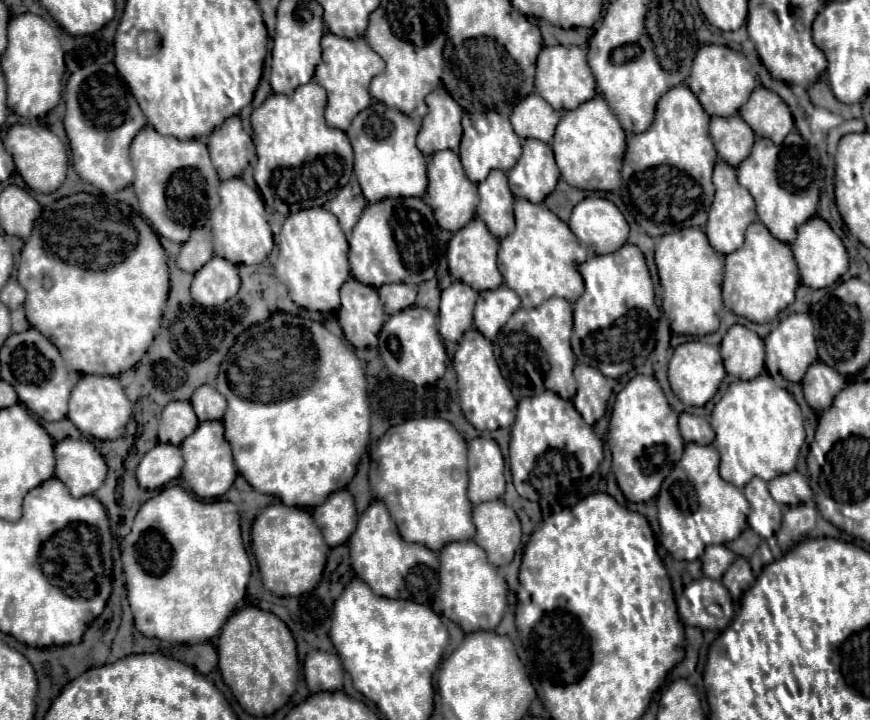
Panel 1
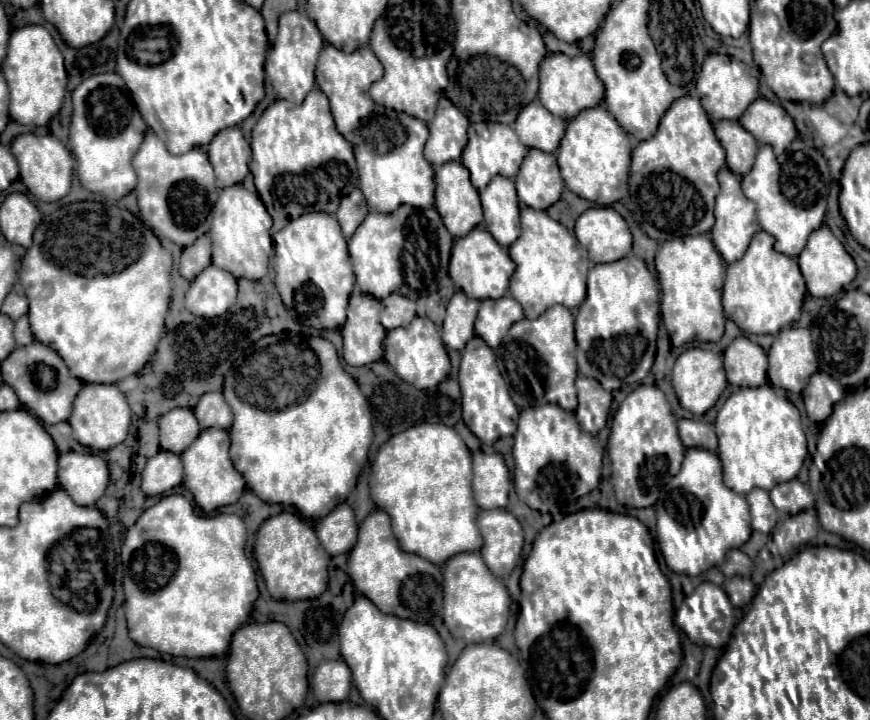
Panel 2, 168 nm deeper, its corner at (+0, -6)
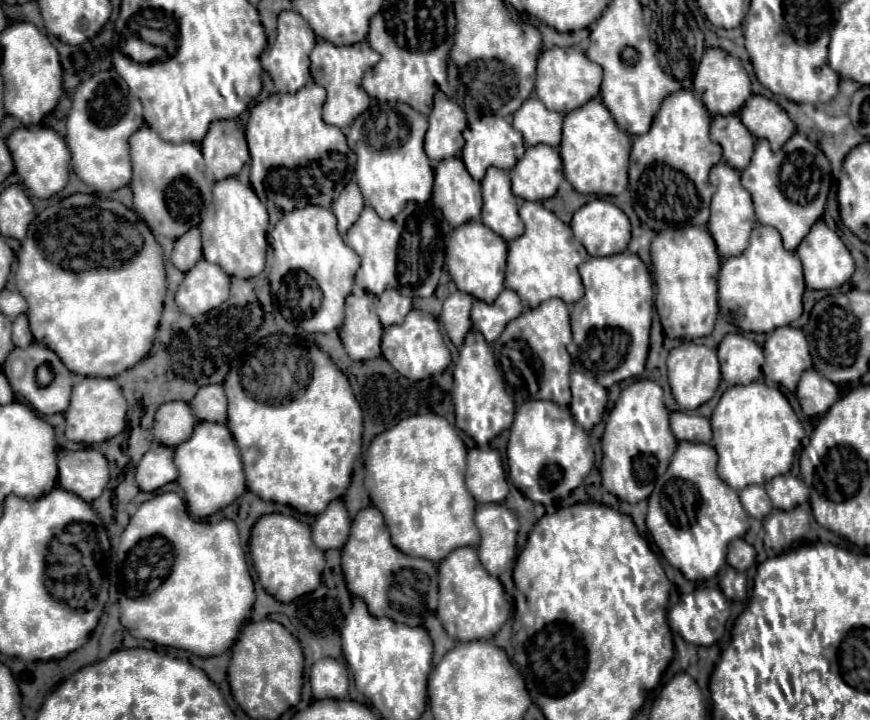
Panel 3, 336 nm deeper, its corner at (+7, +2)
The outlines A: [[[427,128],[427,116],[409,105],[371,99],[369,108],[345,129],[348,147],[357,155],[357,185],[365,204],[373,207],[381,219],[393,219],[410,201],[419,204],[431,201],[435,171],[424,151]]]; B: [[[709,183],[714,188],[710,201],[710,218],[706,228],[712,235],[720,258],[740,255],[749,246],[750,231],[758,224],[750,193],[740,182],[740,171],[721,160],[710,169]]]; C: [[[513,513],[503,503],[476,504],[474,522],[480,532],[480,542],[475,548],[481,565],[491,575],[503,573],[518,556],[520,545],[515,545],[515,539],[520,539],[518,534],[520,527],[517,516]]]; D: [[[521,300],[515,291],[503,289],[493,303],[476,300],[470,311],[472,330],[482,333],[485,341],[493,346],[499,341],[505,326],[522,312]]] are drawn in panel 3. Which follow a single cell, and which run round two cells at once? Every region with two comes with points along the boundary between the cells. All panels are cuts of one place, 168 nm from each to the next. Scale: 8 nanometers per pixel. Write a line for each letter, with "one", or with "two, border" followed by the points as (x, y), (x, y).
A: one
B: one
C: one
D: one

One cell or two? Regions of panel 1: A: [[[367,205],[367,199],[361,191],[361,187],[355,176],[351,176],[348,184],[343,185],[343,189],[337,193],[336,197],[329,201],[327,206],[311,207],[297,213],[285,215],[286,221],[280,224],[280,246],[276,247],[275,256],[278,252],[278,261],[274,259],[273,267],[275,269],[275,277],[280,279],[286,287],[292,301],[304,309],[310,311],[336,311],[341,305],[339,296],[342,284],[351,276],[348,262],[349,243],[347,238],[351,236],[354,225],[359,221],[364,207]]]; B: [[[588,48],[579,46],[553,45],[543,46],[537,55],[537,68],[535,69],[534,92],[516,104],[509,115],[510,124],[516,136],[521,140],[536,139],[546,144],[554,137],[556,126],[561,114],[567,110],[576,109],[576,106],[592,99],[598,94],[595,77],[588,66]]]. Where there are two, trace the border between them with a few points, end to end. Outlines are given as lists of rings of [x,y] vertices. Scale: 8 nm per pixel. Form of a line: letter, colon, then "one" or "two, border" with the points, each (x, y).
A: two, border (326, 206), (336, 218), (347, 237)
B: two, border (534, 91), (548, 103), (561, 113)

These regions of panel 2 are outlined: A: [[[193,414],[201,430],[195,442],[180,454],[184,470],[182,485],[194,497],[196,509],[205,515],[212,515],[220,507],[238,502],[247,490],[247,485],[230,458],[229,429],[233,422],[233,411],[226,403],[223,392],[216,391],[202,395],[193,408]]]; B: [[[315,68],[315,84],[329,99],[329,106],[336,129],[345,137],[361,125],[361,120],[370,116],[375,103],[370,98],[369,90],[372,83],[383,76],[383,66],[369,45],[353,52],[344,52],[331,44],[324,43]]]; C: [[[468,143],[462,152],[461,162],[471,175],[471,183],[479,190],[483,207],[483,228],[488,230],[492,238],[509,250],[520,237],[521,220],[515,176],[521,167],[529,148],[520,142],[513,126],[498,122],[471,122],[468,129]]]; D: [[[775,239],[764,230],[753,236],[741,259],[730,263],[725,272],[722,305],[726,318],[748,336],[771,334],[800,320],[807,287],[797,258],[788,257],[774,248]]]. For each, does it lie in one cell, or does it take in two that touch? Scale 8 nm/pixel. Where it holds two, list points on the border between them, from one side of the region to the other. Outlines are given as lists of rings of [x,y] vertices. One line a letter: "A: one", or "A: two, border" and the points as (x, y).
A: two, border (201, 430), (210, 426), (217, 426), (228, 430)
B: one
C: two, border (513, 179), (502, 174), (496, 174), (479, 192)
D: one

